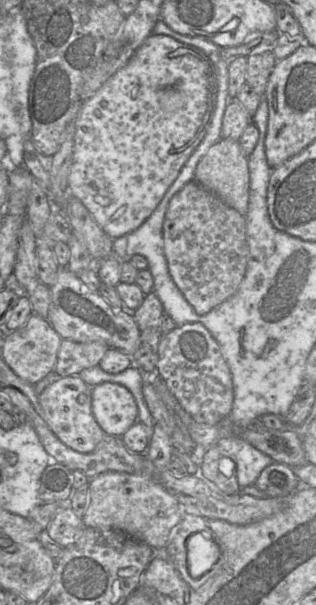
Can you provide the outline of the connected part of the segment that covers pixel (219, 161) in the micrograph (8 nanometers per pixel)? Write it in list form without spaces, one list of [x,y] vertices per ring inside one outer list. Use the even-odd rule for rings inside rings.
[[[221,138],[213,144],[199,160],[194,180],[245,217],[249,204],[248,156],[242,152],[238,140]]]

